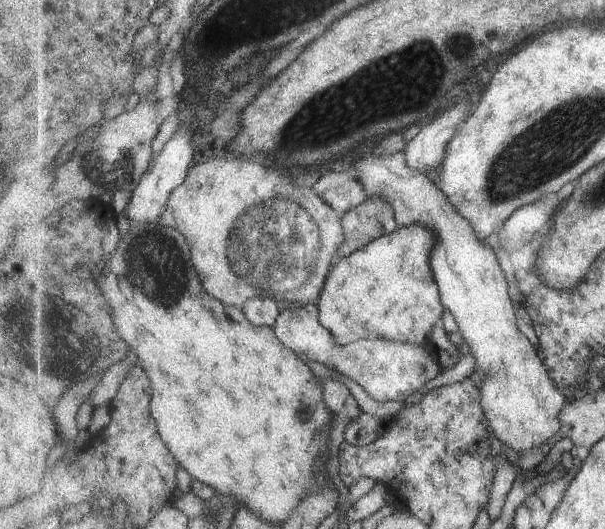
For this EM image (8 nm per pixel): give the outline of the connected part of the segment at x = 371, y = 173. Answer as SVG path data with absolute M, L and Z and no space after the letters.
M405 149L391 156L365 154L350 167L347 173L353 177L357 176L357 179L366 188L369 197L379 196L390 203L394 208L399 227L423 224L435 232L437 244L431 252L429 262L435 272L441 300L445 308L448 308L453 314L471 354L475 354L477 370L481 370L485 374L483 388L481 388L481 396L483 396L481 406L485 410L485 416L489 418L492 432L501 443L519 453L532 449L534 446L541 448L555 434L559 434L559 430L561 430L560 414L569 401L555 386L549 370L535 352L535 346L531 344L531 340L517 326L517 316L515 316L515 308L513 308L513 302L509 296L507 278L497 262L497 256L495 256L496 248L489 246L487 241L483 241L477 236L477 230L471 226L471 222L459 214L457 208L449 202L449 198L435 183L431 182L423 172L419 172L407 164Z

